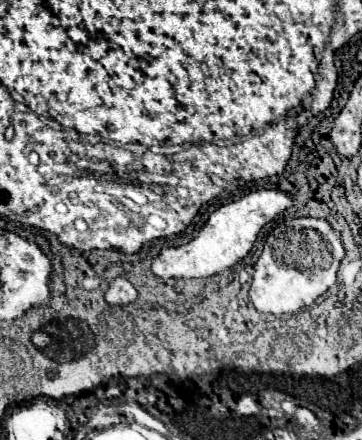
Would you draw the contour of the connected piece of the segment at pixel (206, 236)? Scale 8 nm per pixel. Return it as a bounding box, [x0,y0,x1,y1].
[152,188,294,278]

